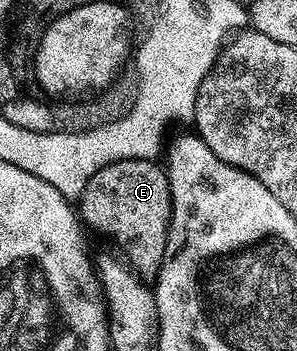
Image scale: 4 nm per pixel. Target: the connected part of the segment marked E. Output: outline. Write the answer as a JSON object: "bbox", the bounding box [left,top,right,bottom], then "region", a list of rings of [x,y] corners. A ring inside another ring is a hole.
{"bbox":[76,160,170,281],"region":[[[121,160],[96,170],[96,174],[88,178],[82,195],[77,197],[76,208],[87,229],[96,228],[123,246],[130,265],[143,281],[158,279],[170,229],[170,187],[161,163]]]}

